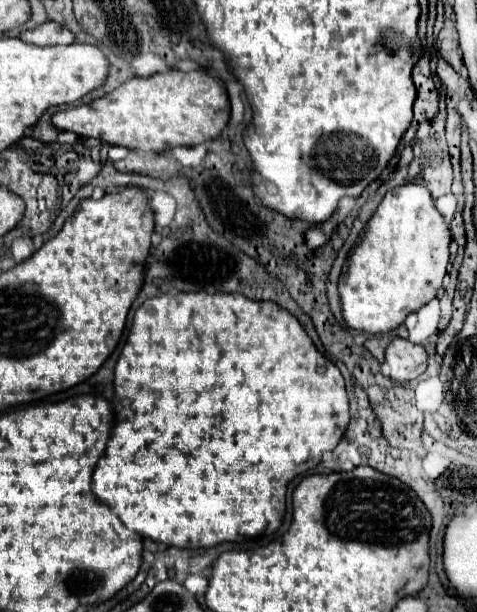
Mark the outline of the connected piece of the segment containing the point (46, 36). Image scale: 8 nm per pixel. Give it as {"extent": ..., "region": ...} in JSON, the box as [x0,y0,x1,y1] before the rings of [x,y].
{"extent":[21,21,75,47],"region":[[[47,21],[31,31],[21,33],[21,39],[31,45],[47,47],[47,45],[71,45],[75,41],[75,35],[69,29],[65,29],[63,25]]]}

